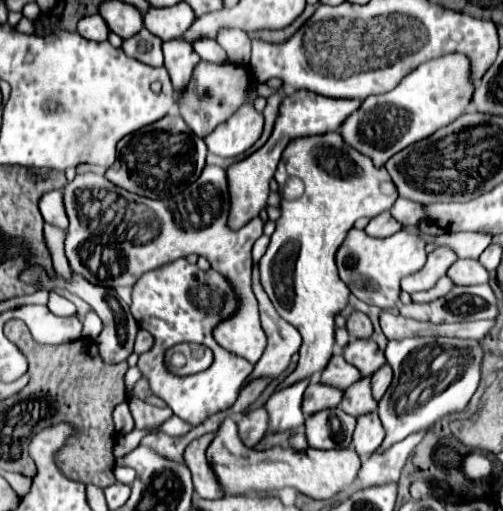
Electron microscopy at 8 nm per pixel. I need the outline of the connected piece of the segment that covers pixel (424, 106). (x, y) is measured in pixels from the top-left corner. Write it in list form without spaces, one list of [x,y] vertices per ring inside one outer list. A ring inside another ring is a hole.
[[[448,54],[420,64],[404,76],[394,90],[380,96],[368,96],[360,108],[344,120],[338,132],[348,146],[364,156],[370,156],[376,166],[382,166],[400,150],[432,136],[438,128],[464,114],[470,106],[472,90],[474,88],[468,78],[468,58],[462,54]]]

